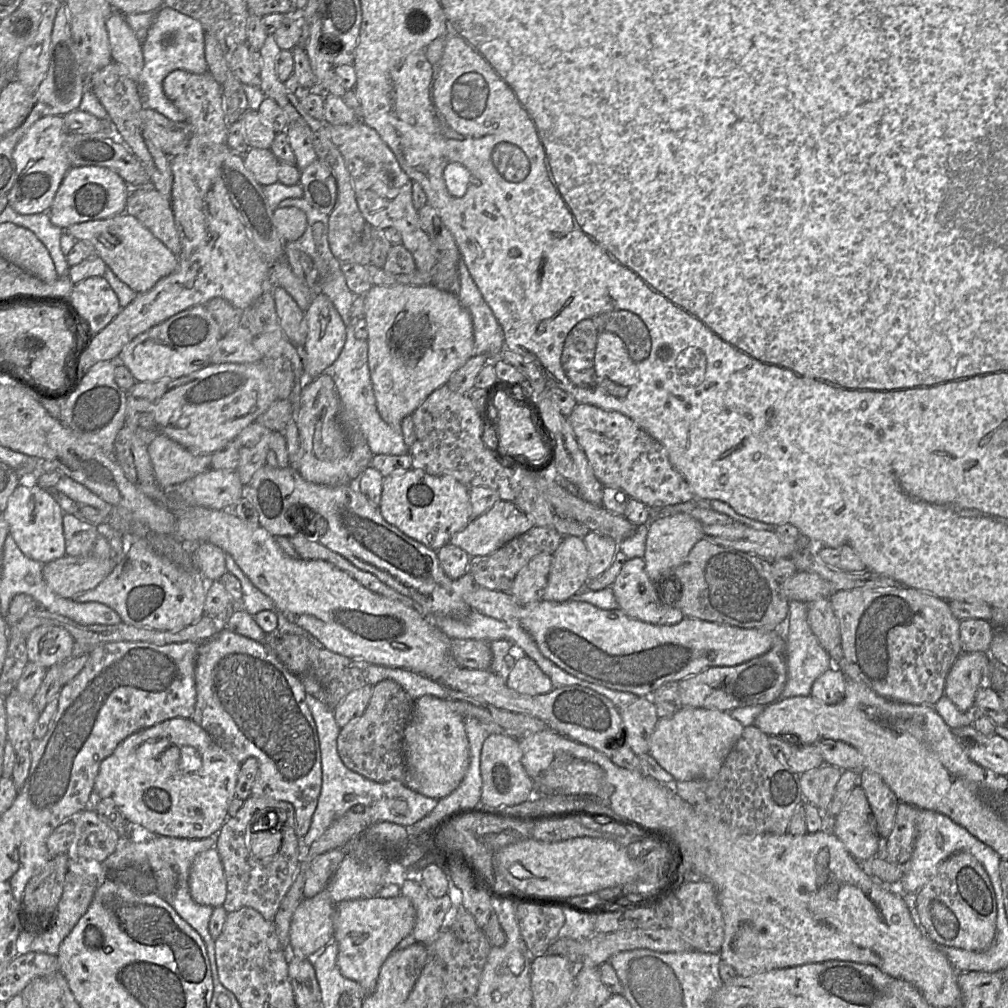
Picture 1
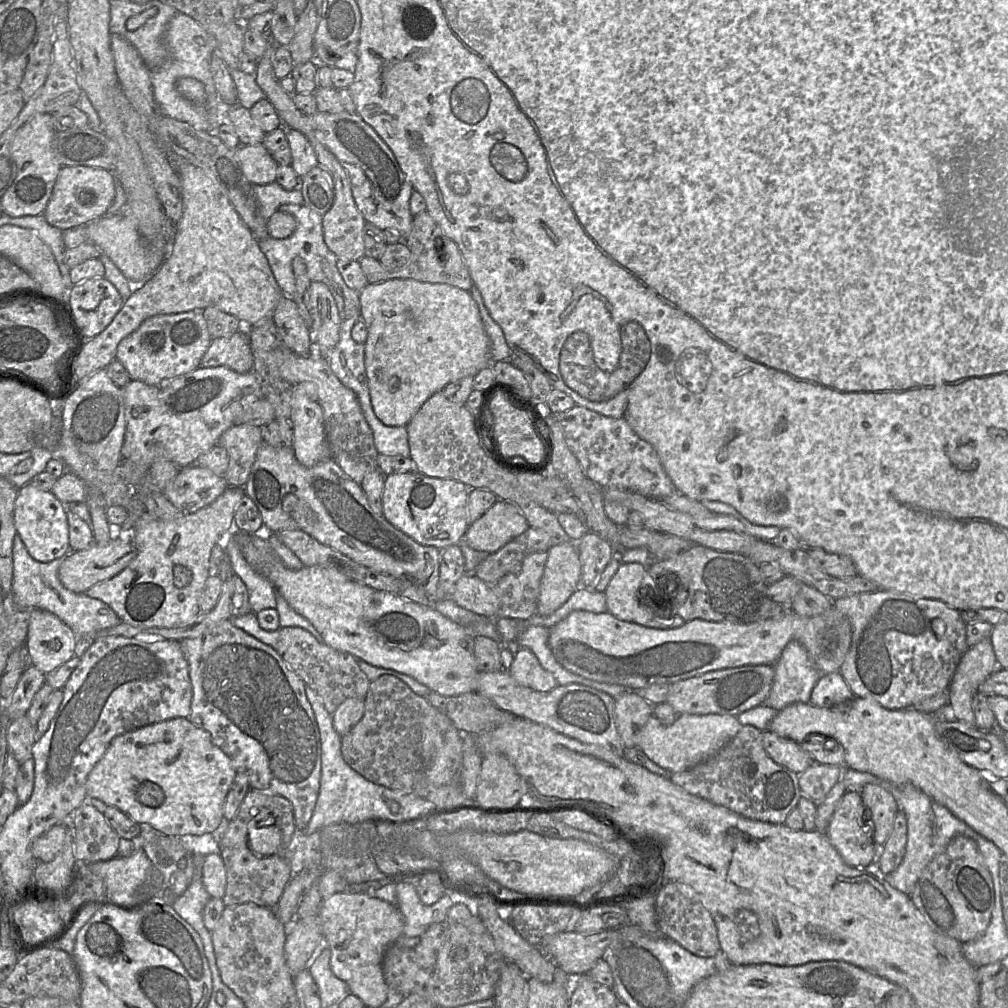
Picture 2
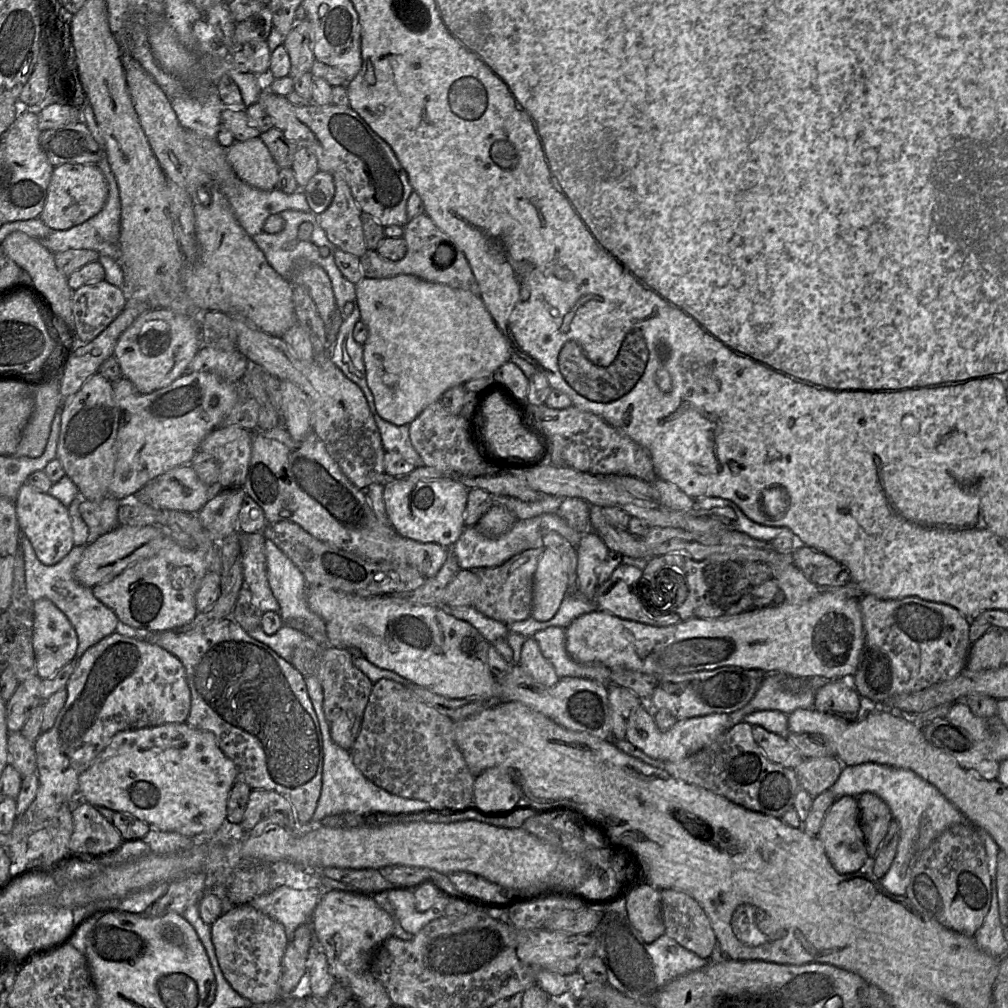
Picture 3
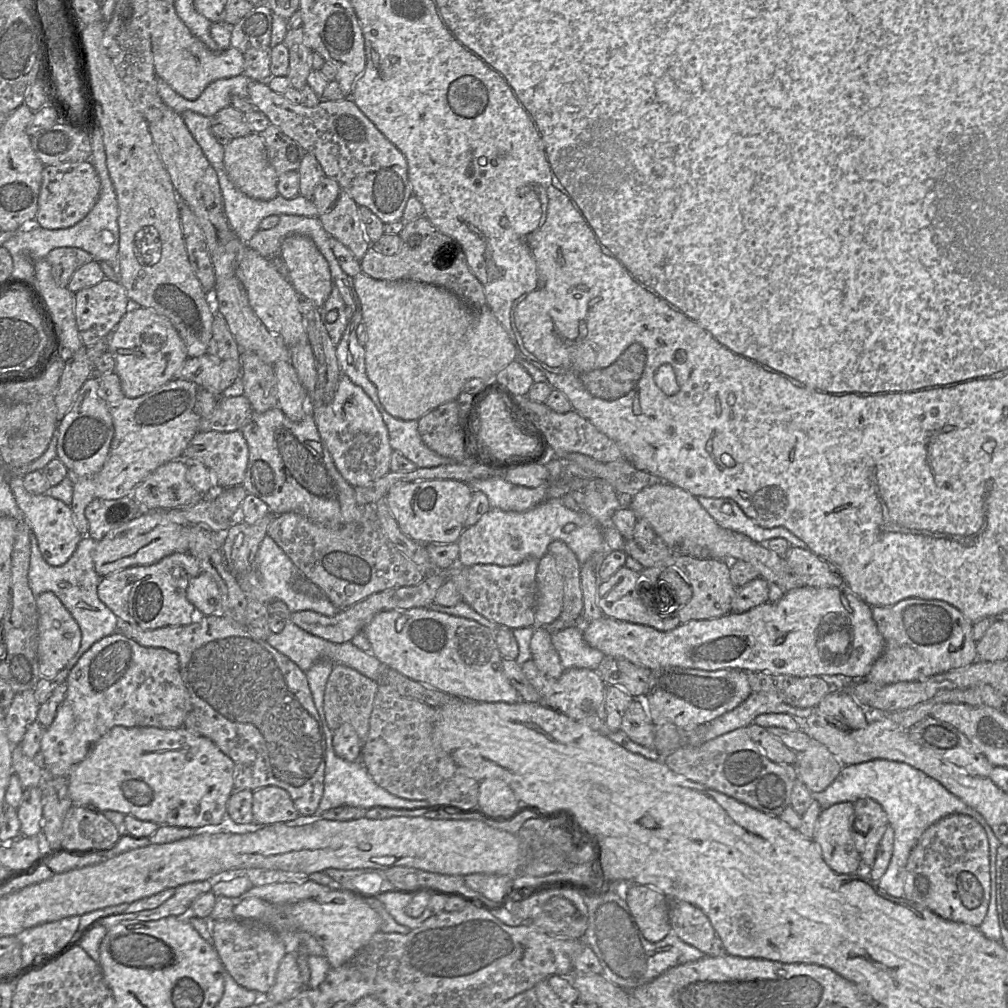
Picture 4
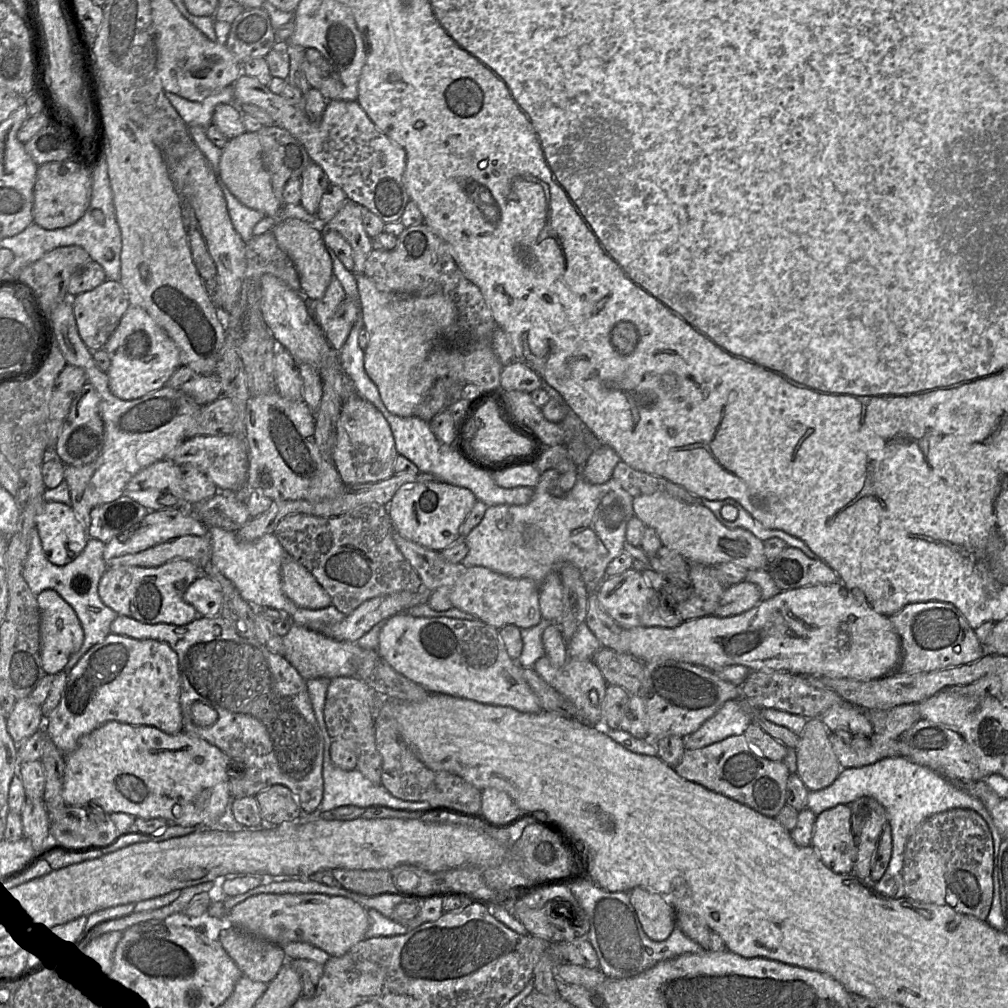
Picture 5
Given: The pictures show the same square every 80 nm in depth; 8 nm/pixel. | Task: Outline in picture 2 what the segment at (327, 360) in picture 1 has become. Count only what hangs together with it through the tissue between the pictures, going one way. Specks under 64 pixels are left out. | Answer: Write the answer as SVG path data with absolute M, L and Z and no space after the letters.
M312 281L310 284L310 316L312 319L311 333L313 336L314 351L328 360L329 353L339 341L341 318L335 300L329 288L322 282Z

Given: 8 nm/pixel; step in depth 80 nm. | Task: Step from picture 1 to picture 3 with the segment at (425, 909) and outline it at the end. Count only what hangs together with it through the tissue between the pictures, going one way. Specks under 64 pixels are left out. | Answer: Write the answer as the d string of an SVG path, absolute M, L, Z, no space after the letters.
M393 888L388 891L387 898L392 904L396 919L408 933L417 934L426 924L444 915L444 910L451 899L441 895L426 911L418 912L414 906L414 893Z

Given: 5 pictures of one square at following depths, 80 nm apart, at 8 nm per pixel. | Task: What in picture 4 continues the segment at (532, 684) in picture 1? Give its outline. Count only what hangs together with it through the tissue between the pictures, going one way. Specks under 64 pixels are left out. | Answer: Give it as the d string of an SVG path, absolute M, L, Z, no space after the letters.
M538 628L534 631L530 641L531 660L537 668L546 676L559 678L564 672L559 654L554 648L552 631L545 628Z

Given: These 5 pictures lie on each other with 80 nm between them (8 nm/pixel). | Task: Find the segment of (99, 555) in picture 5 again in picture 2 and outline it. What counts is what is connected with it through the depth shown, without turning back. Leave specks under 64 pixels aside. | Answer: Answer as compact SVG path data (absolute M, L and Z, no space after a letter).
M16 534L13 539L12 558L13 578L10 593L12 605L20 610L45 610L57 616L76 636L75 655L81 657L99 632L121 623L116 613L104 602L90 598L84 593L73 593L62 585L58 571L64 557L48 563L38 562L29 555L21 538Z

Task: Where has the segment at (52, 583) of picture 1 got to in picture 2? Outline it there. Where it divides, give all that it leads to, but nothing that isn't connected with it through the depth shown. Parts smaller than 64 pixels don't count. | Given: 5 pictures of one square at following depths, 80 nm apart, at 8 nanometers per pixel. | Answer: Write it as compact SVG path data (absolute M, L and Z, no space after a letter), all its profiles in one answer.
M115 537L105 546L92 544L85 550L68 553L59 568L58 577L67 590L82 594L91 587L119 574L133 560L135 553L132 541L126 537Z

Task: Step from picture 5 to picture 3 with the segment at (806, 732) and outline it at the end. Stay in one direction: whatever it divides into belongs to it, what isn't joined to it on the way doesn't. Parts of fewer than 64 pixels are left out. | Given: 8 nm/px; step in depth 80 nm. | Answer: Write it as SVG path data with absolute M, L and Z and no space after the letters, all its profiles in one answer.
M827 756L805 758L795 770L800 788L815 797L831 788L842 767L842 763L835 756Z

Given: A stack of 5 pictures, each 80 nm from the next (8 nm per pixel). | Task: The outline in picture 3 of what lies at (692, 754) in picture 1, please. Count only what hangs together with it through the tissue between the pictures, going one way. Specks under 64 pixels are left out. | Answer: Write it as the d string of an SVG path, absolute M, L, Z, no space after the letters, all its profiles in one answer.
M643 703L629 718L626 740L653 759L677 762L710 745L729 728L729 715L722 713L678 720L671 729L661 731L655 723L653 711Z

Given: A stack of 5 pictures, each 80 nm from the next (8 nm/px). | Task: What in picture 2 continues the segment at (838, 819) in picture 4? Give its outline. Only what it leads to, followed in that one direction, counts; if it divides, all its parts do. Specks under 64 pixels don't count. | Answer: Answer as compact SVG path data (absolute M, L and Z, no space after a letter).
M846 791L836 806L825 834L845 864L856 868L866 868L871 862L877 860L881 847L873 841L872 826L868 822L860 791Z

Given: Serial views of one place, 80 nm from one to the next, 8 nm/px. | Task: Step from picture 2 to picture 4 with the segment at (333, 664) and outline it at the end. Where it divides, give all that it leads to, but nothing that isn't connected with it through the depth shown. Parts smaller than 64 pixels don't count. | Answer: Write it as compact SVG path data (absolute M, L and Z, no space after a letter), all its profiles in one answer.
M333 664L331 673L326 683L325 693L324 693L324 712L328 727L332 731L334 731L343 724L350 724L356 731L357 736L361 741L361 749L362 749L362 744L366 740L369 732L370 715L372 712L373 702L378 685L379 682L375 682L367 678L366 676L360 674L356 670L341 664Z

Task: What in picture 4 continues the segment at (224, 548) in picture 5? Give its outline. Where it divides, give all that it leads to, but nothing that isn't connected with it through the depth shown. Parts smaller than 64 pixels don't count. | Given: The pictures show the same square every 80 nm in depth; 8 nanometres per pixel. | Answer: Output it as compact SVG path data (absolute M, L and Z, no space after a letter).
M266 536L259 545L250 570L242 576L236 576L235 578L247 600L254 599L263 604L273 600L279 600L286 605L291 613L312 611L327 617L337 615L339 610L326 597L314 598L297 592L293 588L293 582L299 575L301 573L294 566L291 559L271 537Z

